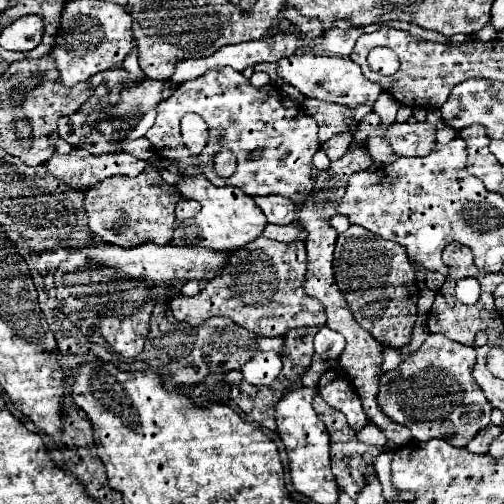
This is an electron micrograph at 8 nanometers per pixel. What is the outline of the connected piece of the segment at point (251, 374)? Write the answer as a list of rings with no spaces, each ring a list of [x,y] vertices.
[[[256,353],[240,371],[244,381],[252,385],[270,385],[282,369],[282,359],[276,353]]]

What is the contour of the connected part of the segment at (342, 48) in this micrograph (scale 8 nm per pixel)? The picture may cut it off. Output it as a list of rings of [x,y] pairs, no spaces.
[[[336,21],[332,25],[332,29],[322,37],[318,47],[322,51],[328,51],[330,55],[348,57],[348,53],[354,49],[358,35],[362,35],[362,33],[364,33],[364,29],[352,27],[348,21]]]

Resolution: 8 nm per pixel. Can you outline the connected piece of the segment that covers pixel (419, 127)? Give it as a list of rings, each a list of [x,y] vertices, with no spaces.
[[[392,123],[384,131],[384,139],[396,155],[424,157],[436,145],[436,127],[426,123]]]

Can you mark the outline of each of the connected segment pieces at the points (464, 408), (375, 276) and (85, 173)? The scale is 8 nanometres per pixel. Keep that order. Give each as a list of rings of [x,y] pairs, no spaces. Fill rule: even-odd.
[[[430,333],[416,353],[408,355],[394,371],[382,375],[378,383],[378,405],[394,423],[408,427],[416,441],[438,437],[454,447],[466,447],[478,429],[490,425],[492,411],[492,405],[472,377],[474,363],[474,347]]]
[[[350,225],[336,239],[334,279],[354,319],[362,329],[370,331],[374,339],[390,347],[402,347],[410,341],[420,289],[402,245],[376,237],[364,227]]]
[[[74,147],[66,155],[54,153],[44,167],[70,189],[86,189],[110,175],[136,177],[144,169],[144,161],[128,153],[106,153],[90,155],[82,147]]]

